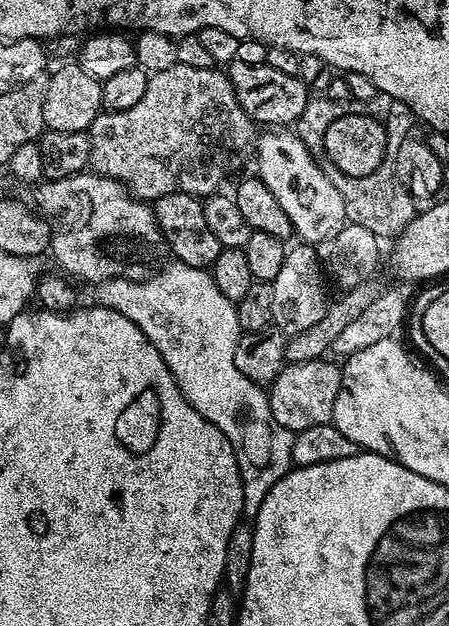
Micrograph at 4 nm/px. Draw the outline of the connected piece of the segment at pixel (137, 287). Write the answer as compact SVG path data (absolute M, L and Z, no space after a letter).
M178 260L172 266L164 265L162 269L142 282L131 282L127 278L114 278L111 282L98 283L98 305L108 306L111 310L129 316L141 332L161 352L169 372L179 385L179 390L187 397L187 403L205 420L209 420L229 440L237 456L239 475L243 481L243 514L253 520L265 500L265 496L281 479L286 478L292 469L291 453L295 434L286 430L277 420L273 420L271 400L268 391L255 382L250 382L241 372L237 372L235 349L239 343L240 328L235 311L235 303L221 296L221 288L212 280L207 270L198 270Z

